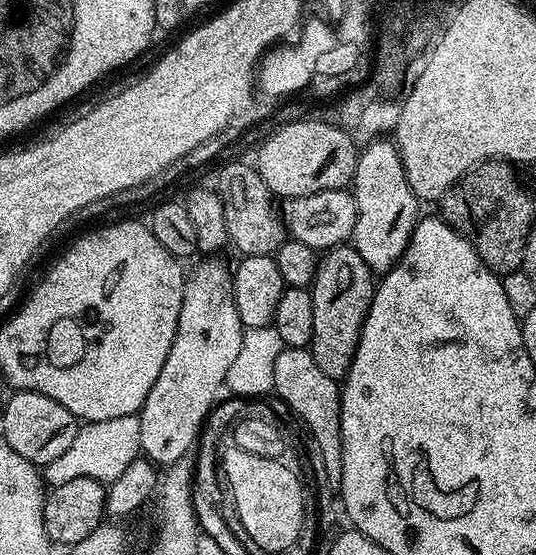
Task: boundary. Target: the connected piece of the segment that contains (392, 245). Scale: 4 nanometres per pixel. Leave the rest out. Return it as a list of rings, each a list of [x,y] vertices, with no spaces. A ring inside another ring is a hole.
[[[376,140],[362,147],[355,159],[353,193],[357,204],[357,224],[351,233],[350,245],[355,247],[361,260],[369,264],[371,271],[382,276],[399,263],[399,257],[405,252],[415,230],[415,224],[421,217],[421,199],[415,195],[413,188],[409,188],[409,180],[405,180],[405,168],[401,164],[399,149],[396,148],[394,141]]]

